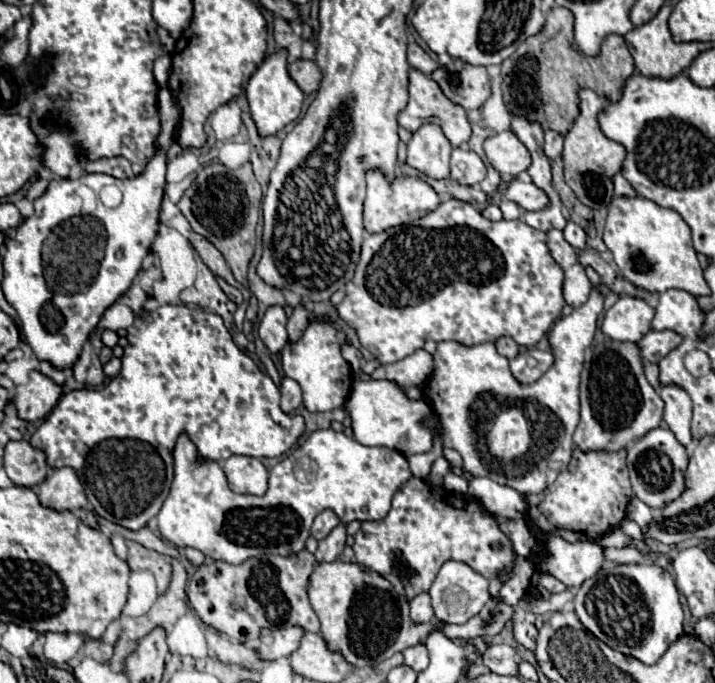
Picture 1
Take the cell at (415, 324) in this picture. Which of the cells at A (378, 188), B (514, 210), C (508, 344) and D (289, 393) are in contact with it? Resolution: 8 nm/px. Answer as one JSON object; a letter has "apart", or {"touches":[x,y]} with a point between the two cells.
{"A":{"touches":[407,223]},"B":{"touches":[510,219]},"C":{"touches":[509,337]},"D":"apart"}

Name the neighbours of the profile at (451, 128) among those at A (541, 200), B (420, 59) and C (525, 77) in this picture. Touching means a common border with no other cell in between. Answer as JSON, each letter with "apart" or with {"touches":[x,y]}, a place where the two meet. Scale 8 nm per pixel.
{"A":"apart","B":{"touches":[419,70]},"C":"apart"}

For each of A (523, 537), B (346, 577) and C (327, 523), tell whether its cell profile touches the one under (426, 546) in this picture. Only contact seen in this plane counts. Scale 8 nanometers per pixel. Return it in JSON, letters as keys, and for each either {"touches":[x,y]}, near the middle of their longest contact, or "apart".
{"A":{"touches":[505,535]},"B":{"touches":[383,577]},"C":"apart"}

